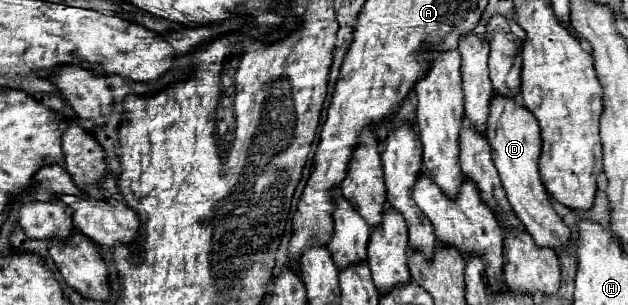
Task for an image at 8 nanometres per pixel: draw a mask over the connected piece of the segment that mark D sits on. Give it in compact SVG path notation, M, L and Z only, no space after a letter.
M499 93L491 95L489 101L489 117L487 117L487 131L485 137L491 145L493 163L501 175L503 189L507 191L507 199L511 203L511 209L525 225L525 231L535 239L539 247L565 247L569 243L569 227L561 223L561 217L555 213L545 185L539 177L537 159L541 151L541 135L539 135L539 123L531 115L531 111L521 105L515 97L505 97Z

